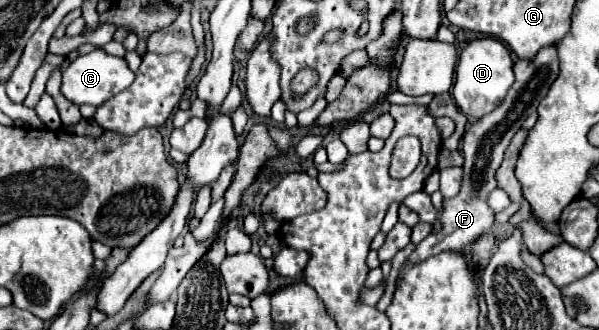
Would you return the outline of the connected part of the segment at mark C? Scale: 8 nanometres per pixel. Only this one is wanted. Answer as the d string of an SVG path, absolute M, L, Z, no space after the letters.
M91 51L87 55L79 55L75 61L69 63L69 67L63 71L63 95L77 103L89 103L89 105L101 105L107 99L111 99L113 95L125 91L131 83L133 83L135 75L133 71L127 67L127 61L121 57L113 57L107 55L105 51Z

